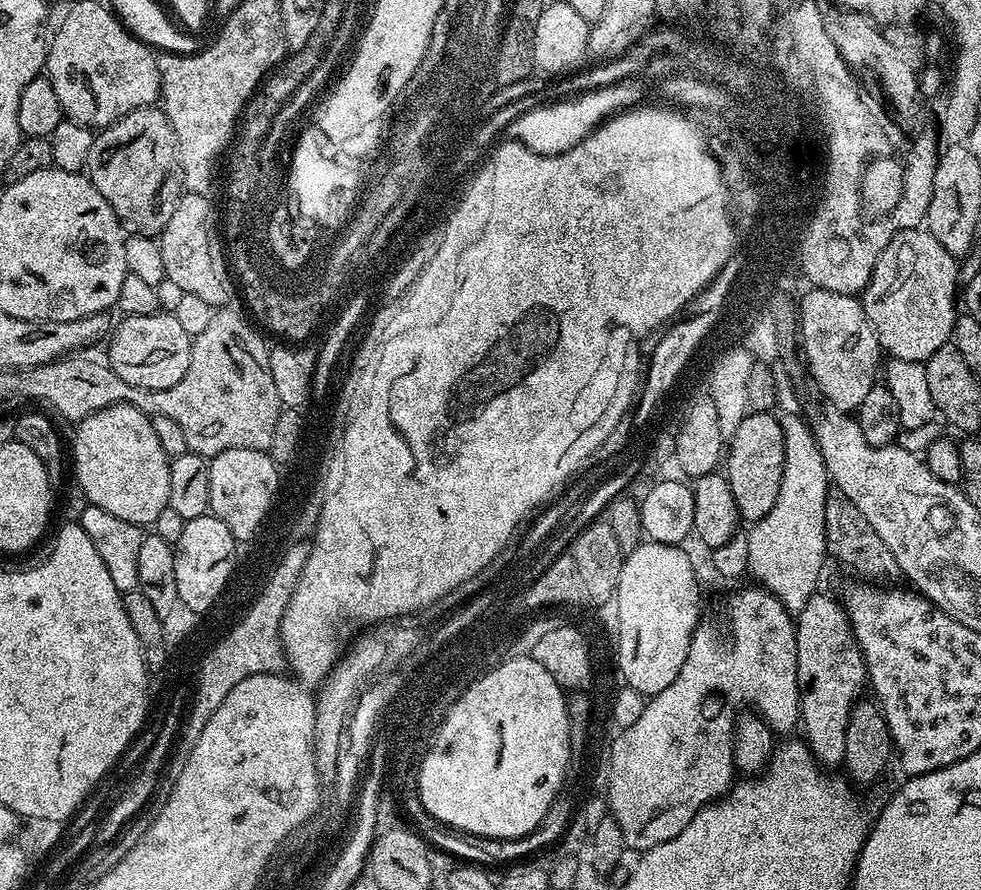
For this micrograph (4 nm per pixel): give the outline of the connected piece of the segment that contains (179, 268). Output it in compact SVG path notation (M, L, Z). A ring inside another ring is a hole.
M185 191L174 208L174 214L166 228L159 234L160 249L162 250L162 262L166 266L166 278L177 286L182 286L186 294L194 294L197 298L203 298L210 302L214 310L227 308L233 302L232 295L237 295L238 288L234 283L234 277L230 271L229 261L226 259L225 246L222 243L221 233L218 231L218 212L208 201L209 197L203 192Z

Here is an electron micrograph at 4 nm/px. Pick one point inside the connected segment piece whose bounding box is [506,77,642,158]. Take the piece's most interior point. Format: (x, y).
(549, 130)

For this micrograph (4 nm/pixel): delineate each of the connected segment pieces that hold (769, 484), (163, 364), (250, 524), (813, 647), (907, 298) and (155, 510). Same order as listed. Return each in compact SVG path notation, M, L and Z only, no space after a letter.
M749 411L748 416L742 418L734 438L726 444L726 475L741 521L755 522L770 514L774 502L778 502L783 465L784 435L779 419L772 412Z
M163 310L149 316L124 316L115 325L108 344L107 363L130 386L142 386L150 390L166 390L186 374L192 361L193 337L182 330L178 318Z
M222 450L222 454L208 460L210 474L210 512L228 528L238 530L255 530L259 533L262 522L272 512L274 505L271 499L275 477L269 464L267 451L258 450Z
M823 594L812 596L806 602L806 606L802 606L802 610L798 613L795 613L794 623L796 626L796 645L798 646L798 662L796 663L796 669L798 670L798 686L800 687L799 723L802 725L802 728L804 724L804 733L802 733L802 736L806 741L808 748L812 751L812 759L825 769L836 770L832 768L837 767L839 769L844 763L844 751L846 750L846 726L850 722L852 708L858 703L858 701L865 695L866 692L866 685L868 684L868 671L866 670L866 662L862 658L862 650L858 646L858 642L852 633L852 624L850 621L848 621L848 614L845 612L843 603L841 603L839 599L831 600L830 597L823 596Z
M923 227L904 229L900 233L902 238L906 238L906 250L918 250L918 270L912 268L912 274L902 286L902 292L892 296L890 302L878 304L872 310L874 320L876 320L874 330L880 343L881 353L887 354L893 360L923 364L934 354L934 350L938 350L943 344L951 341L952 327L958 315L956 304L958 308L958 285L961 283L960 264L957 257L951 256L946 246L942 246L942 242L938 242L938 238L934 238Z
M115 404L109 408L103 408L98 410L94 414L90 414L85 420L79 421L75 425L76 437L72 440L72 448L70 444L70 464L76 467L76 480L78 484L70 485L64 492L62 498L62 506L58 508L58 512L61 512L61 519L67 523L77 523L84 510L86 510L89 504L94 506L102 506L102 510L107 510L109 514L114 514L117 518L122 518L125 522L131 524L139 524L141 526L151 526L158 518L158 514L162 514L162 510L168 507L168 499L170 498L170 457L166 454L166 450L162 450L162 442L158 442L158 434L154 434L154 426L152 425L152 417L147 416L142 410L138 410L134 406L129 404Z

